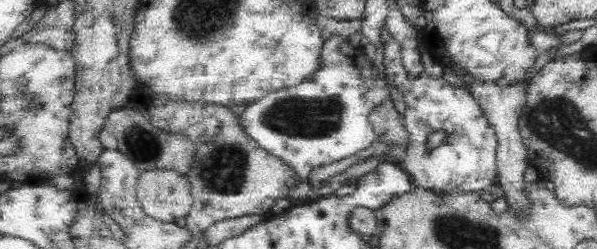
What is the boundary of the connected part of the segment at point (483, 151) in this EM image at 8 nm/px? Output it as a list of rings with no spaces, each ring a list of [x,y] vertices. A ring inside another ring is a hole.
[[[385,19],[379,37],[383,48],[384,77],[402,93],[405,103],[405,114],[402,118],[403,127],[408,132],[408,141],[406,151],[404,151],[404,171],[412,178],[414,185],[423,190],[441,193],[460,188],[462,192],[477,192],[482,195],[485,187],[494,185],[497,181],[497,138],[478,102],[468,93],[468,90],[460,86],[454,87],[442,78],[427,77],[425,73],[418,78],[410,78],[403,66],[401,45],[390,35]],[[436,131],[446,133],[446,139],[442,145],[430,150],[427,147],[428,135]]]

